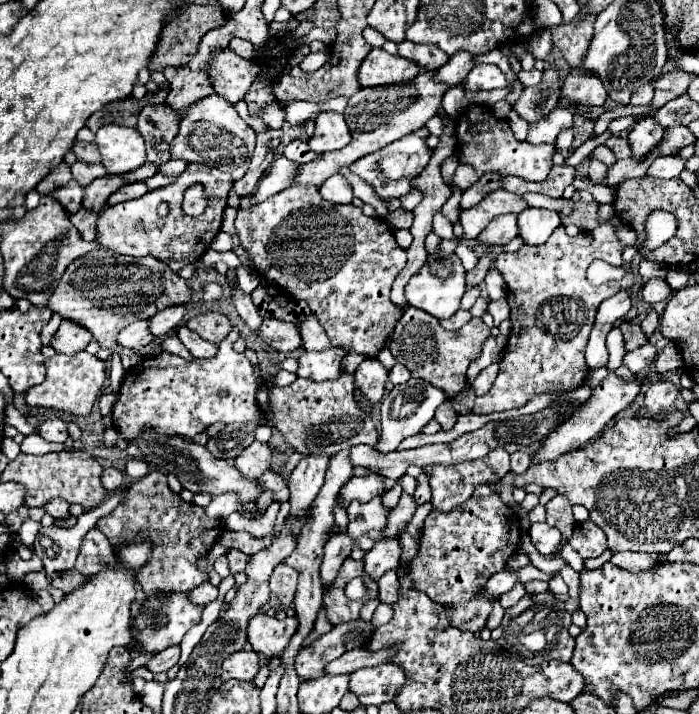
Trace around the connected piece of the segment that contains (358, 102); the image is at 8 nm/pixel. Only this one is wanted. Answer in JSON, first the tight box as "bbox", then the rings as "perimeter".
{"bbox":[292,72,450,186],"perimeter":[[[420,72],[412,82],[362,88],[358,94],[354,94],[348,100],[348,106],[344,110],[344,116],[346,116],[346,122],[348,122],[348,128],[352,134],[352,142],[338,152],[326,152],[326,154],[320,154],[312,162],[298,164],[292,184],[322,186],[322,182],[326,178],[330,178],[332,174],[338,174],[338,170],[342,166],[350,166],[358,158],[372,154],[372,152],[384,148],[386,144],[422,128],[438,112],[440,100],[448,88],[450,86],[438,86],[438,82],[432,80],[432,72]]]}

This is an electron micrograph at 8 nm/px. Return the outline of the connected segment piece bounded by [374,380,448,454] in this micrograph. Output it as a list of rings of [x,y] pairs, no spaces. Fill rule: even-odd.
[[[410,380],[406,384],[394,386],[390,392],[384,394],[382,402],[380,402],[380,410],[382,410],[382,434],[378,440],[378,446],[374,446],[378,452],[394,452],[396,446],[408,438],[414,436],[418,432],[422,432],[422,428],[432,420],[436,408],[440,404],[444,404],[448,400],[446,392],[442,388],[436,388],[432,384],[422,386],[422,380]]]

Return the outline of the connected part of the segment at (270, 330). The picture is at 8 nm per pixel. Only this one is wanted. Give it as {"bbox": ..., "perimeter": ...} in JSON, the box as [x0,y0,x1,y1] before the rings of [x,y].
{"bbox":[258,318,300,354],"perimeter":[[[264,318],[258,336],[274,350],[292,354],[300,348],[300,332],[294,322],[284,322],[278,318]]]}

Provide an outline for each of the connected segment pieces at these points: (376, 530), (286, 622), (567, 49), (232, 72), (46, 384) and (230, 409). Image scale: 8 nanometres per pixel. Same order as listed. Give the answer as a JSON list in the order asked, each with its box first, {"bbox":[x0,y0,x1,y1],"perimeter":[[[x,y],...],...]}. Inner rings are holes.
[{"bbox":[348,494,390,560],"perimeter":[[[382,494],[374,496],[370,502],[358,502],[354,500],[348,506],[348,536],[352,540],[352,552],[350,558],[352,560],[362,560],[364,558],[364,550],[358,546],[360,536],[368,536],[374,542],[382,538],[386,522],[388,522],[388,514],[390,508],[386,508],[382,504]]]},{"bbox":[248,612,298,660],"perimeter":[[[258,612],[248,622],[248,642],[252,644],[254,652],[262,652],[270,660],[272,656],[282,654],[296,626],[298,626],[298,620],[294,616],[276,618],[276,616]]]},{"bbox":[548,14,594,68],"perimeter":[[[578,14],[570,22],[562,22],[548,28],[552,32],[552,46],[556,46],[562,52],[570,68],[580,66],[588,54],[594,36],[594,20],[594,14]]]},{"bbox":[206,46,258,104],"perimeter":[[[226,46],[212,52],[206,72],[212,80],[212,90],[234,104],[244,98],[246,90],[254,82],[254,74],[258,74],[258,66],[252,60],[240,58]]]},{"bbox":[26,352,106,414],"perimeter":[[[78,352],[72,356],[66,354],[56,354],[54,358],[48,358],[44,362],[46,366],[46,378],[42,384],[30,388],[26,392],[26,402],[28,406],[46,406],[46,408],[56,408],[64,410],[70,414],[88,414],[94,406],[94,400],[98,398],[104,380],[106,380],[106,362],[98,360],[96,356],[88,352]]]},{"bbox":[112,326,268,440],"perimeter":[[[232,326],[230,334],[218,344],[214,358],[196,358],[192,362],[160,352],[154,358],[142,360],[138,366],[126,372],[120,388],[118,402],[112,410],[114,426],[122,432],[124,440],[136,438],[142,430],[158,428],[162,434],[182,434],[194,438],[216,422],[250,422],[268,420],[268,414],[256,400],[256,384],[250,360],[232,350],[232,344],[240,338],[238,326]]]}]

